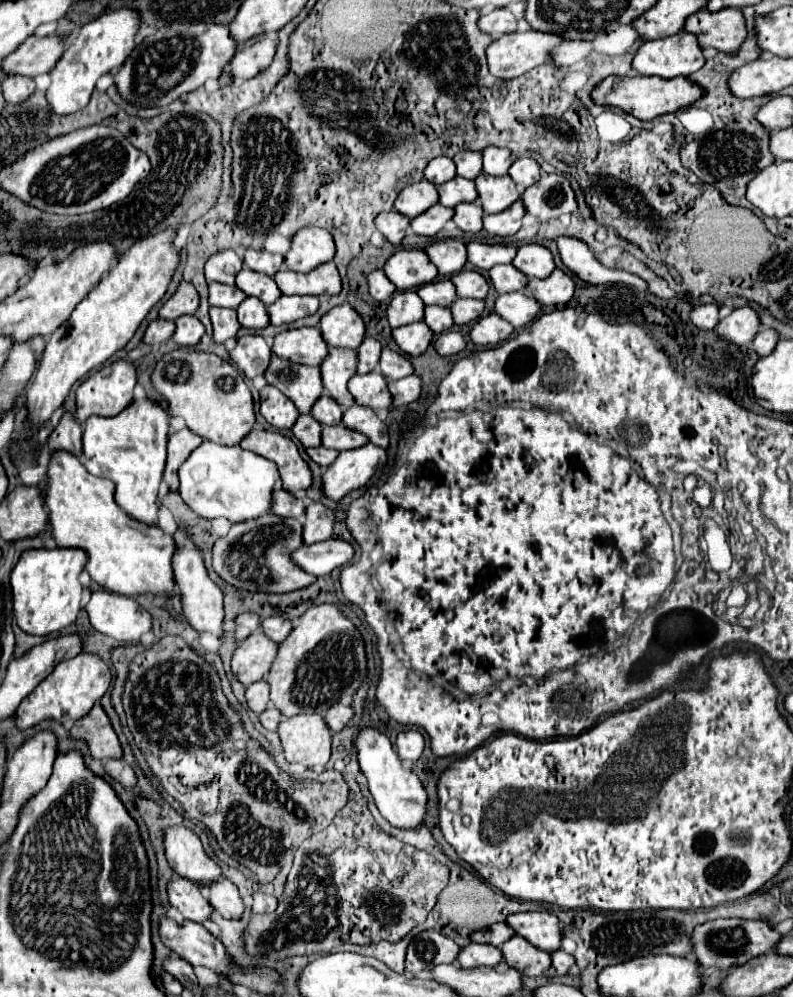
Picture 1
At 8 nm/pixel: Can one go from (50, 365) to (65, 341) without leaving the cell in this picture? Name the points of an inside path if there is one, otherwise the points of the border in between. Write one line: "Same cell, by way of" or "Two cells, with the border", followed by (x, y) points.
Same cell, by way of (59, 353)

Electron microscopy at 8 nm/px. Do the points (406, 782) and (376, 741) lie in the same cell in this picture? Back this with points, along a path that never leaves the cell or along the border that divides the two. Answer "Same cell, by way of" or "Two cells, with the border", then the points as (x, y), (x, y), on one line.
Same cell, by way of (391, 762)

